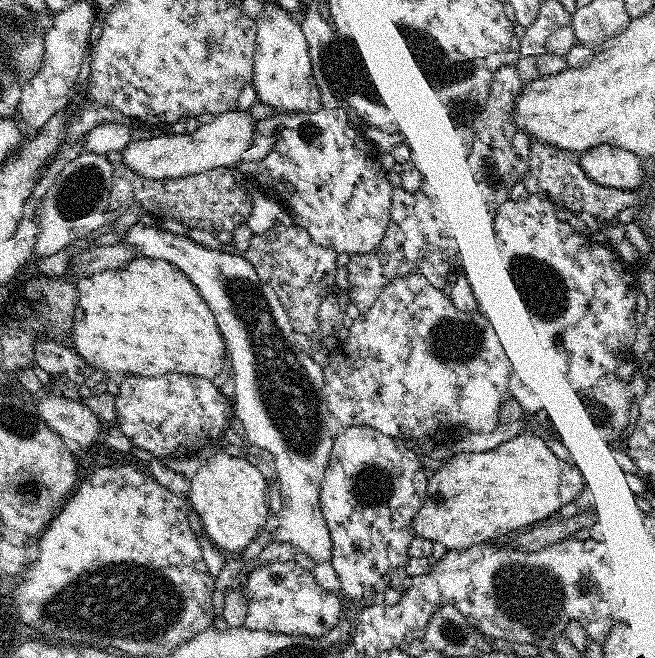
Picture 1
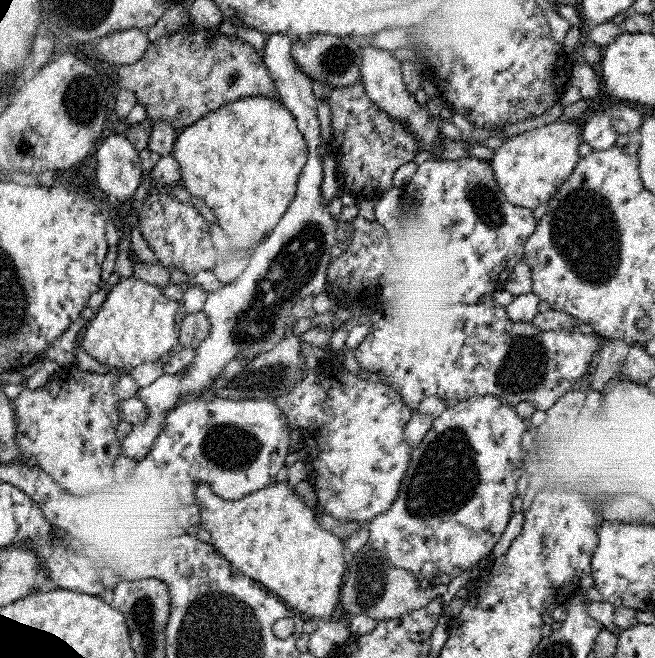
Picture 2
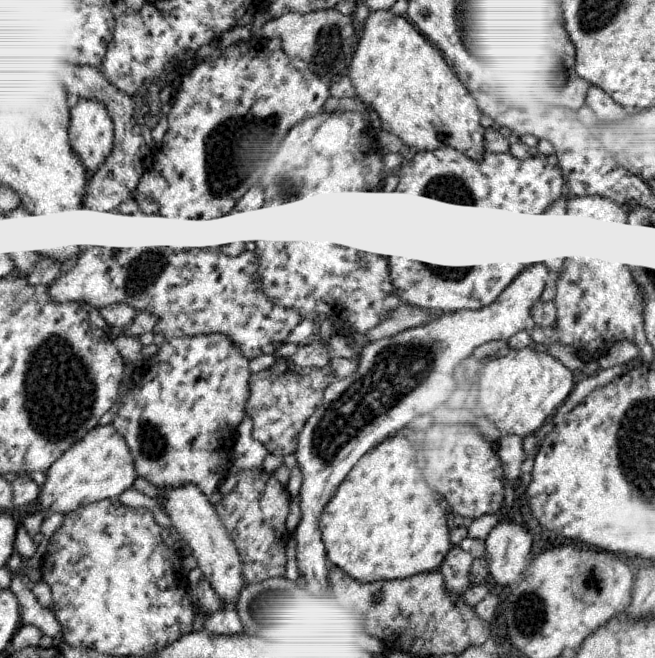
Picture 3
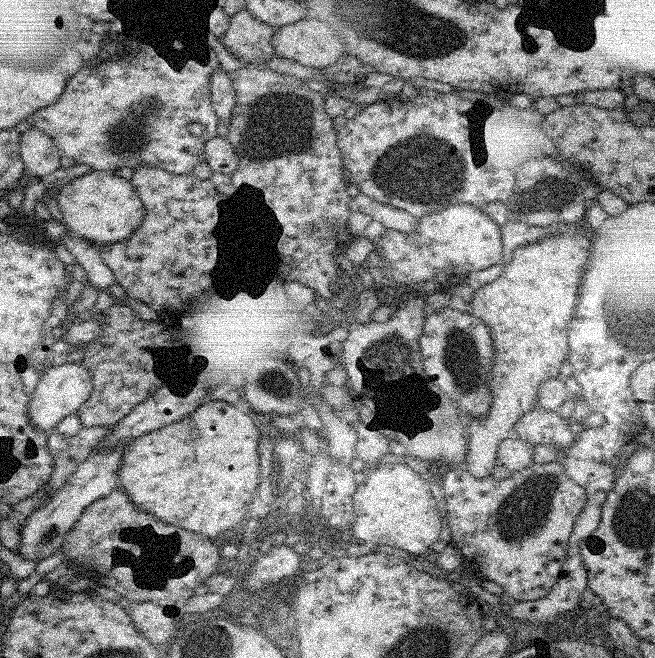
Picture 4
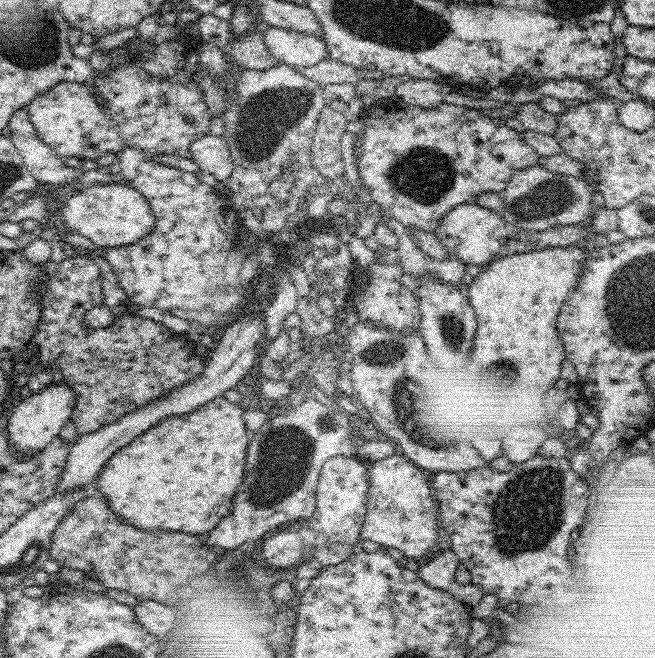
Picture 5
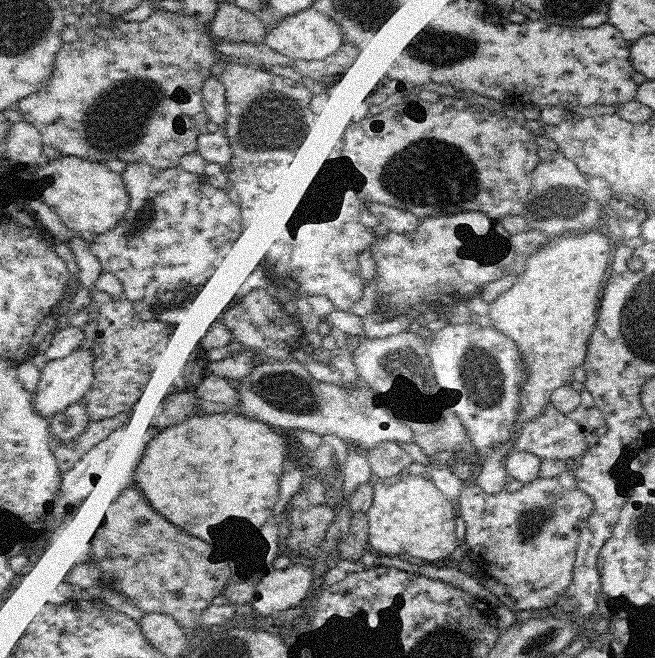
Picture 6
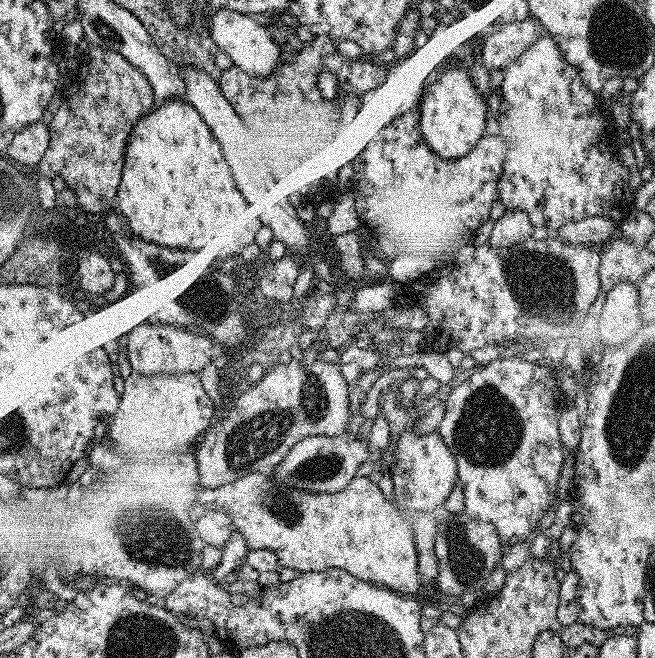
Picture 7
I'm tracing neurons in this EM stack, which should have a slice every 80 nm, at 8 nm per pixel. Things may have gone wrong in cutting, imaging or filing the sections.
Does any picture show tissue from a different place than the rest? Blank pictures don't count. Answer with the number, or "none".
none

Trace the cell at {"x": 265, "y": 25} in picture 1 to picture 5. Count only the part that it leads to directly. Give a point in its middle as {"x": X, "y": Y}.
{"x": 116, "y": 215}

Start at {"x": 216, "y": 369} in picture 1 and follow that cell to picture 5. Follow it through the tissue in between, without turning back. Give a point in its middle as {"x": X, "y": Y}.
{"x": 178, "y": 476}

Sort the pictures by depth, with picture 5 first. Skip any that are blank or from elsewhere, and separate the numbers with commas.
5, 7, 4, 6, 2, 3, 1

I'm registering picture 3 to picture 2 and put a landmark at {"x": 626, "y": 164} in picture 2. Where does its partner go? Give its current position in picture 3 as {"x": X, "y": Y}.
{"x": 5, "y": 457}

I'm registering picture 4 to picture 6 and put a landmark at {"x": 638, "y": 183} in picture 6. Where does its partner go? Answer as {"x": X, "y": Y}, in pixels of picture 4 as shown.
{"x": 624, "y": 173}

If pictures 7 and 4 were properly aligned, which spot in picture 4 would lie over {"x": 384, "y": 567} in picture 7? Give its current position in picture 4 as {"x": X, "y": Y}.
{"x": 559, "y": 277}

